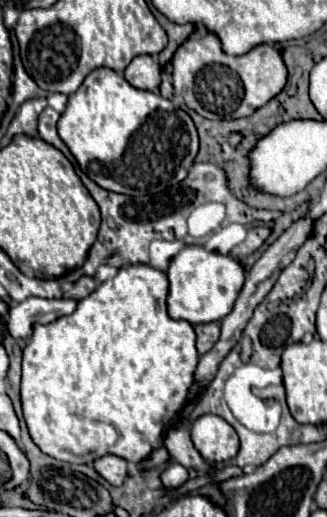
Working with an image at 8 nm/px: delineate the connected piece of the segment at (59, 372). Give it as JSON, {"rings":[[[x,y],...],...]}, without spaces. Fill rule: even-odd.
{"rings":[[[128,265],[118,269],[114,279],[108,279],[98,285],[96,291],[92,291],[88,297],[80,299],[74,313],[60,317],[48,325],[32,325],[32,337],[28,339],[28,345],[24,347],[22,357],[22,385],[20,385],[20,399],[22,399],[22,413],[26,419],[28,433],[32,441],[38,445],[38,449],[54,459],[68,461],[68,463],[90,463],[96,457],[102,457],[106,453],[118,455],[130,463],[140,463],[150,455],[154,445],[160,441],[162,429],[170,419],[178,413],[178,407],[186,403],[188,391],[194,383],[194,371],[198,365],[198,351],[194,347],[196,333],[188,321],[174,321],[166,313],[166,295],[168,295],[168,277],[166,273],[150,267],[150,265]]]}

